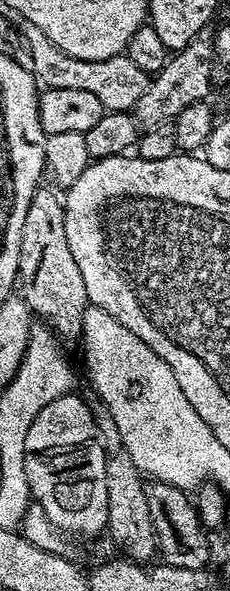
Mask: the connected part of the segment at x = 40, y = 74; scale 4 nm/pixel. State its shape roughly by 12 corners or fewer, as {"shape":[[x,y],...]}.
{"shape":[[21,20],[38,85],[87,90],[107,112],[136,109],[151,76],[128,54],[65,54]]}

